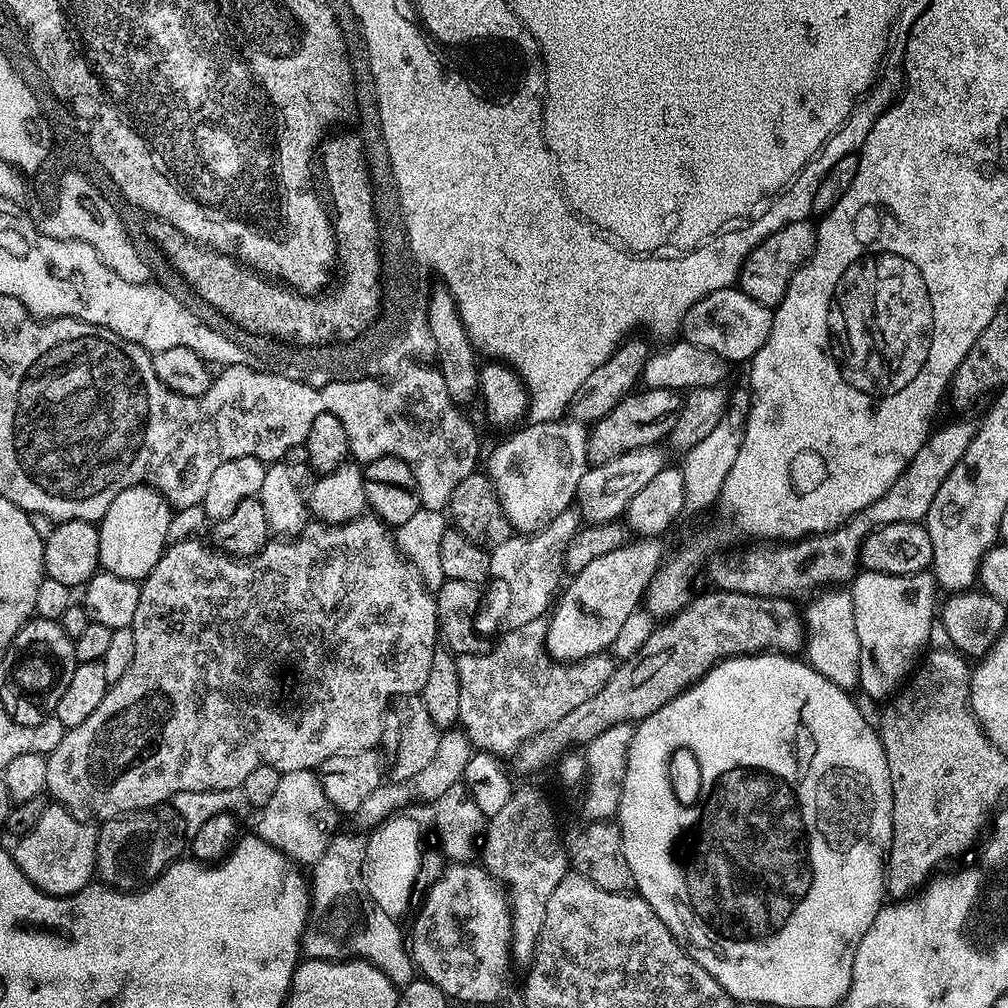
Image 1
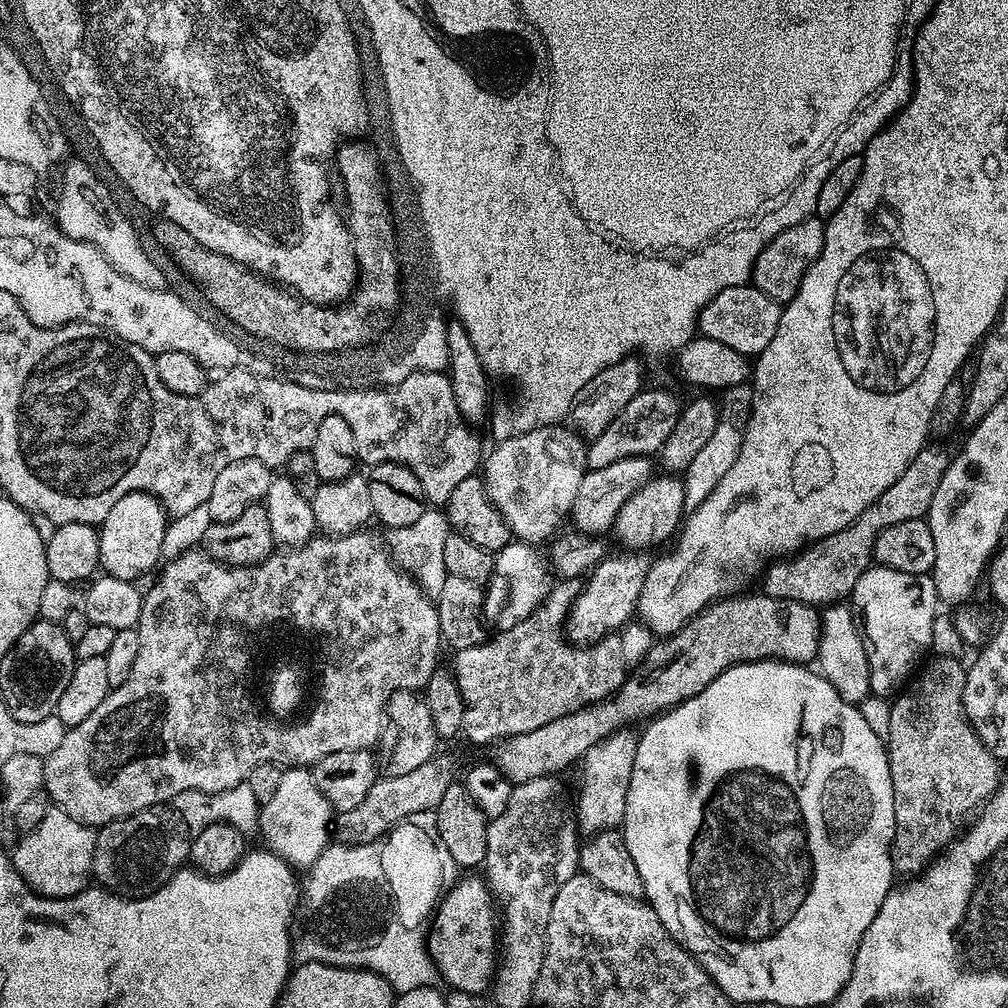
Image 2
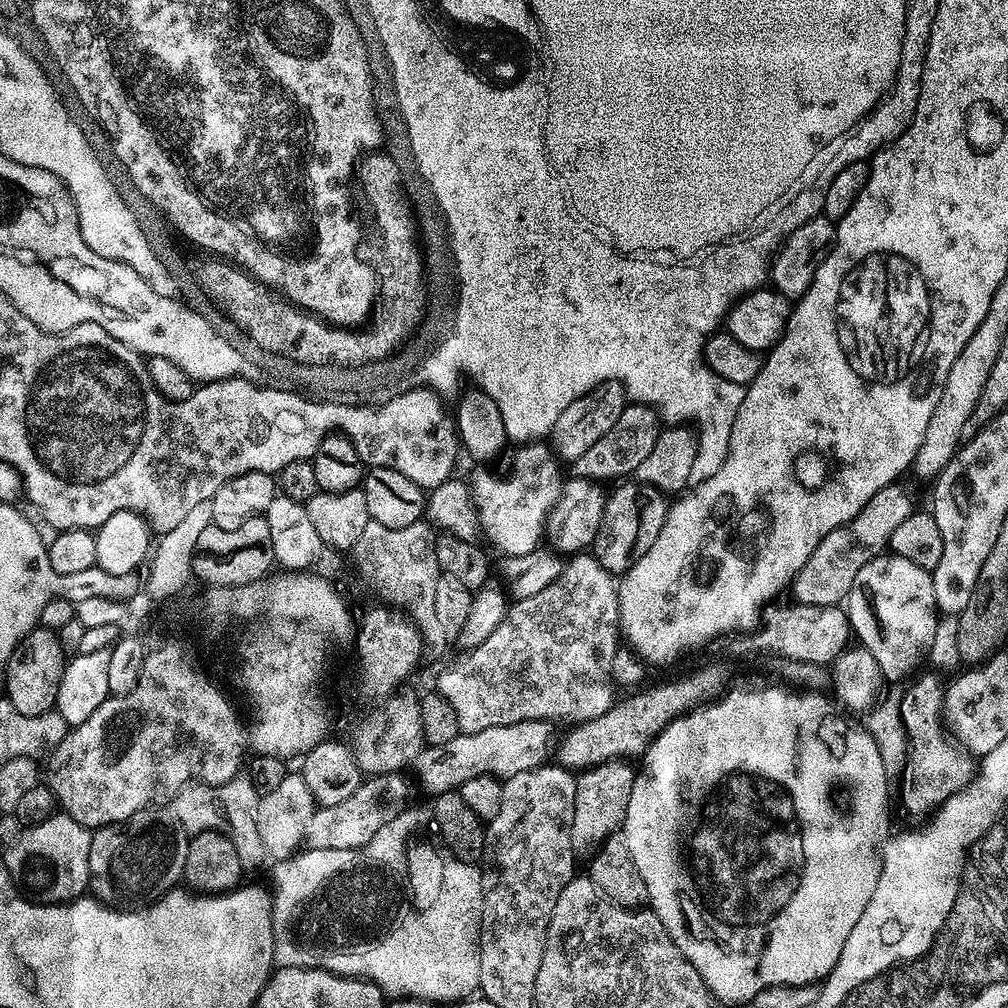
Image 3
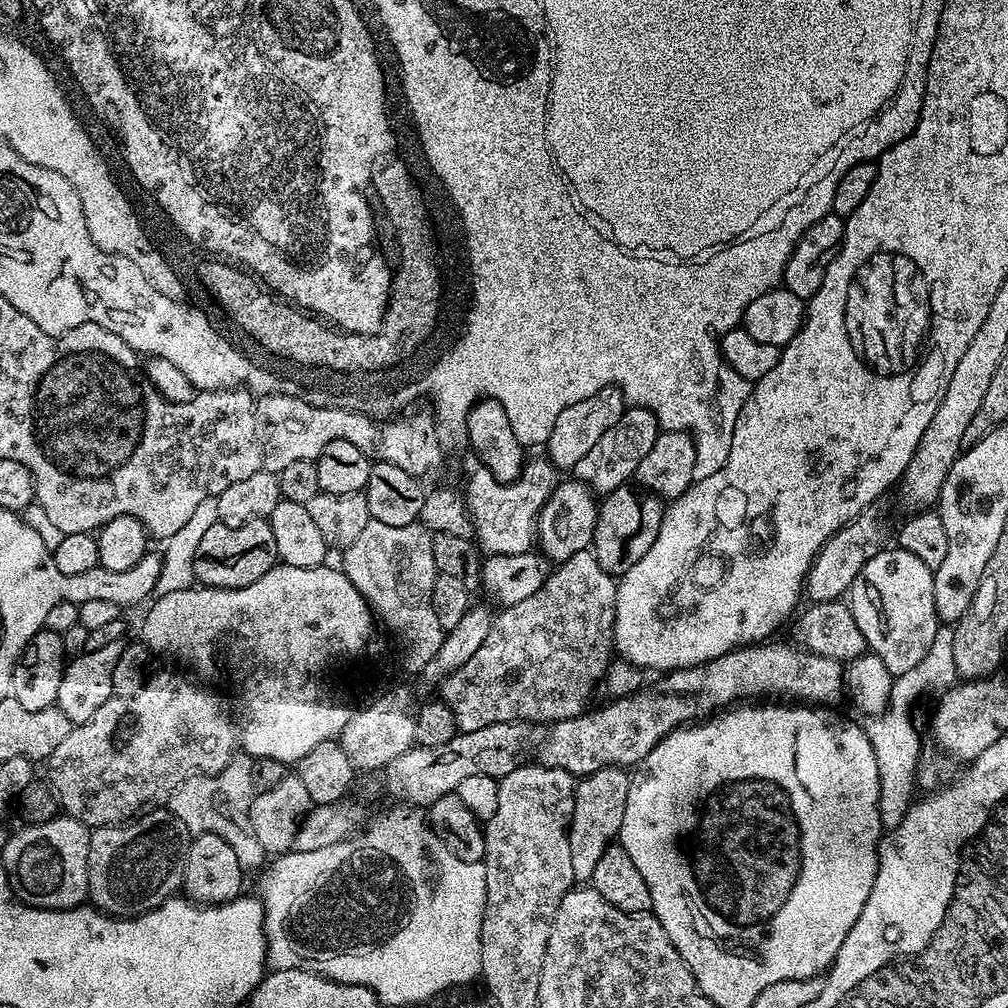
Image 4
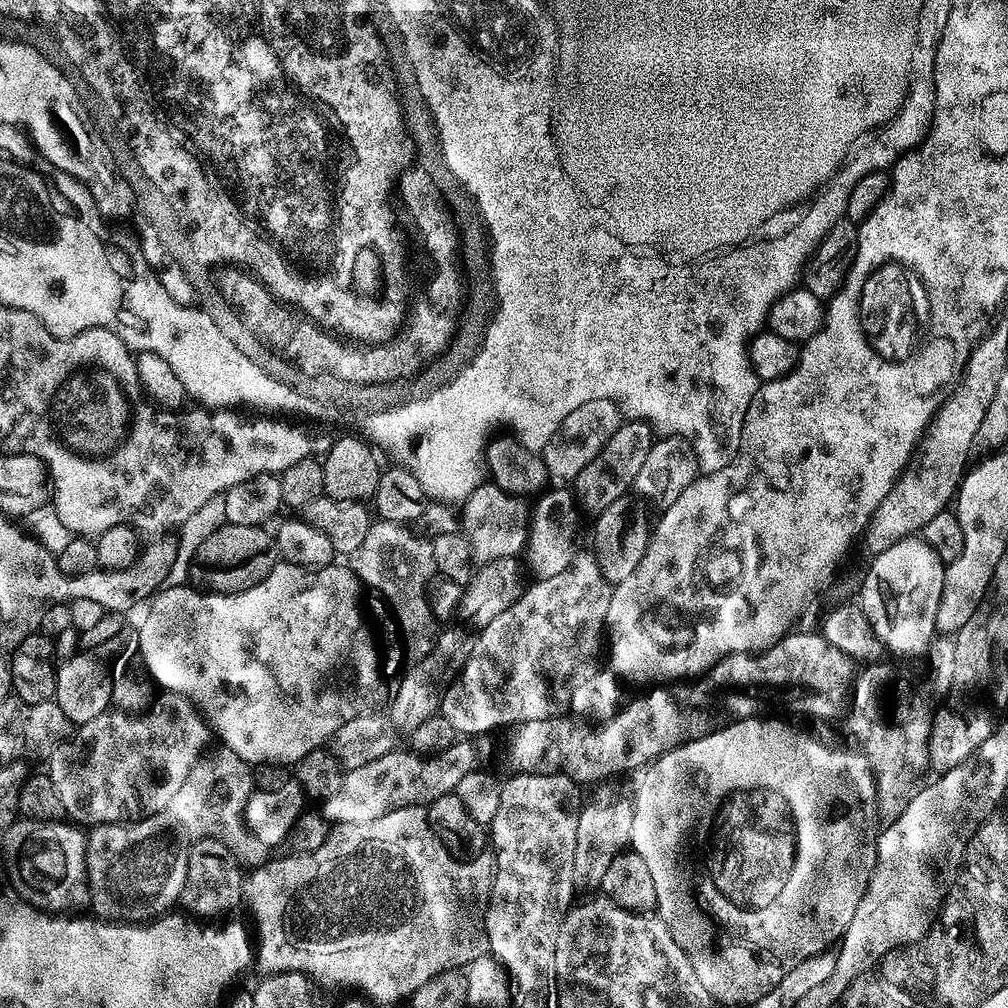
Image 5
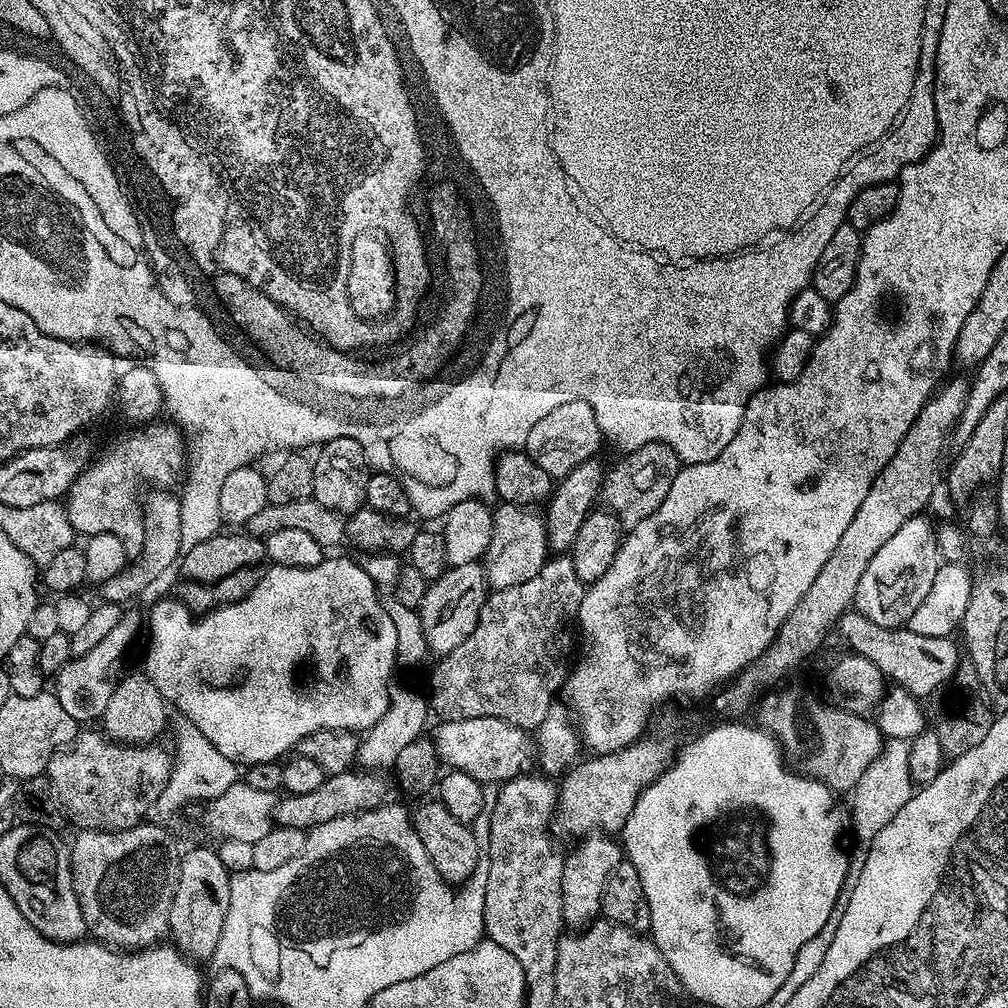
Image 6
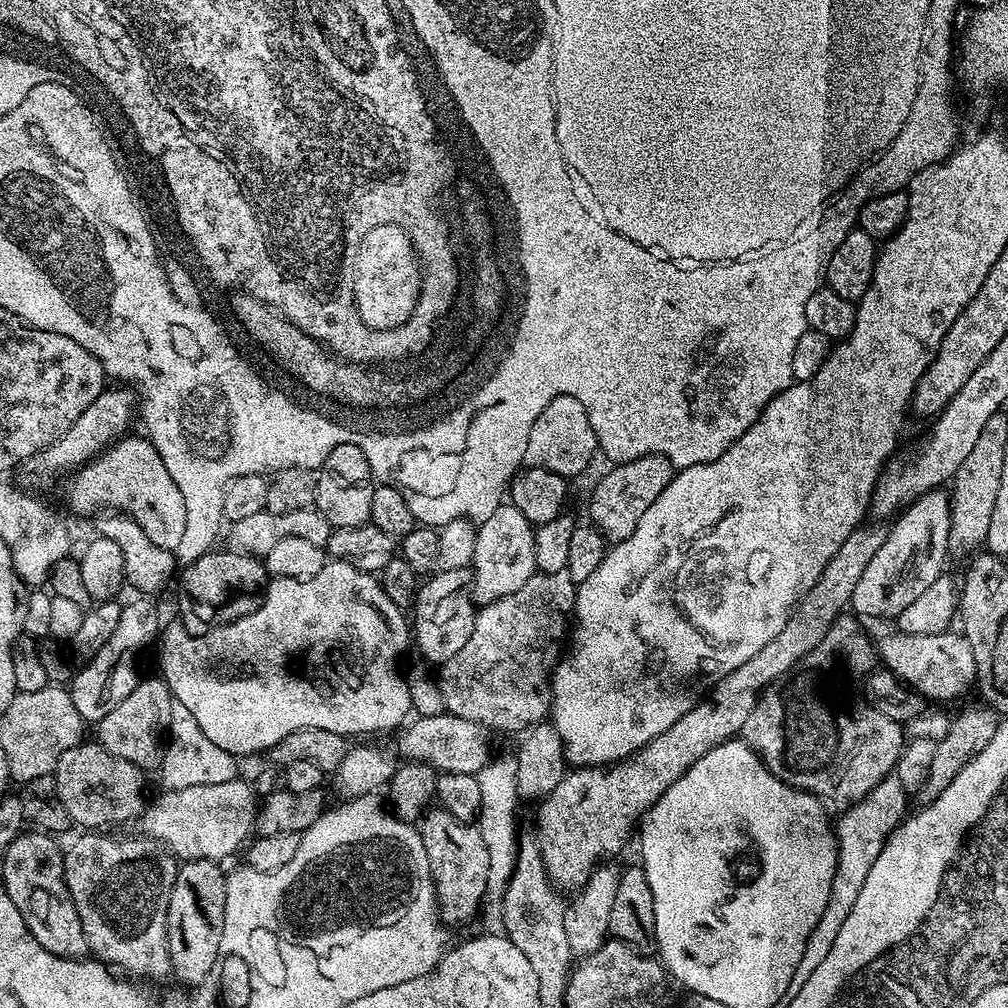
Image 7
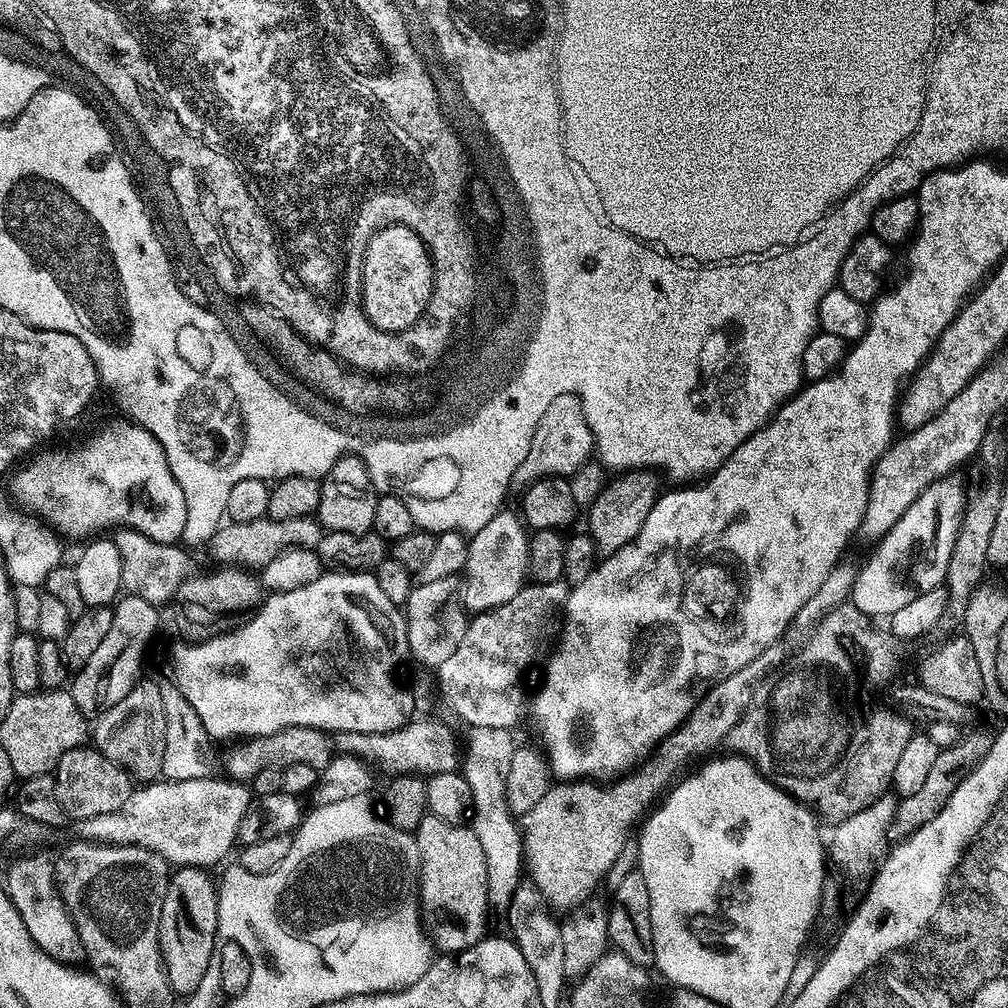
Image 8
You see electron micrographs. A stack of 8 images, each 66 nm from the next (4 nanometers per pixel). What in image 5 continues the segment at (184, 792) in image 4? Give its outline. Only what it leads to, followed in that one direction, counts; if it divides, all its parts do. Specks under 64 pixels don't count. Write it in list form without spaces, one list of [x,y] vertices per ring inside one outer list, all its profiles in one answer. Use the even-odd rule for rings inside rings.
[[[219,750],[213,756],[201,755],[192,769],[186,774],[186,780],[178,790],[174,790],[174,798],[170,798],[166,812],[173,824],[189,841],[217,840],[235,858],[237,865],[251,870],[259,868],[261,864],[269,859],[269,849],[258,838],[248,831],[243,821],[243,806],[254,791],[254,768],[238,754],[227,750]]]

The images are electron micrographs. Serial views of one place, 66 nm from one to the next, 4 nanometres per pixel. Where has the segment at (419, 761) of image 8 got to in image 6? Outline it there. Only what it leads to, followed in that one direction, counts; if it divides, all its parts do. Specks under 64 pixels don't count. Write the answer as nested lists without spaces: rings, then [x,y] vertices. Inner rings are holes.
[[[502,718],[444,720],[430,739],[436,745],[437,757],[449,769],[470,774],[485,786],[500,786],[527,769],[524,767],[528,764],[528,752],[530,756],[529,733]]]

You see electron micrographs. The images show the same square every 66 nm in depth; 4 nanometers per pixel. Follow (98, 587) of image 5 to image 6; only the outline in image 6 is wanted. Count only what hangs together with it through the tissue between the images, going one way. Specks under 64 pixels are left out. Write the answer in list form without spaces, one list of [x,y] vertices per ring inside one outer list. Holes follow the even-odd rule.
[[[152,490],[143,497],[144,509],[144,545],[139,556],[123,568],[117,576],[99,585],[103,599],[109,604],[127,605],[127,600],[140,596],[168,567],[175,565],[182,555],[185,544],[182,540],[182,514],[179,495],[171,496],[168,490]],[[149,495],[149,496],[148,496]]]

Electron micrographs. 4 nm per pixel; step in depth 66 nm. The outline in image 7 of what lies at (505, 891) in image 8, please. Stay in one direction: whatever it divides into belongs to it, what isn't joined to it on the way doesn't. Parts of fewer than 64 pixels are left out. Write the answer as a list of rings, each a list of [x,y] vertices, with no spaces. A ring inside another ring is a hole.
[[[508,756],[495,762],[486,764],[481,771],[476,774],[479,782],[479,790],[482,795],[480,802],[480,814],[476,822],[476,827],[482,834],[482,840],[486,845],[489,855],[490,869],[487,875],[487,895],[496,900],[501,899],[513,876],[516,865],[516,854],[519,848],[518,835],[516,836],[516,822],[514,820],[514,810],[518,805],[516,795],[517,764],[515,757]]]

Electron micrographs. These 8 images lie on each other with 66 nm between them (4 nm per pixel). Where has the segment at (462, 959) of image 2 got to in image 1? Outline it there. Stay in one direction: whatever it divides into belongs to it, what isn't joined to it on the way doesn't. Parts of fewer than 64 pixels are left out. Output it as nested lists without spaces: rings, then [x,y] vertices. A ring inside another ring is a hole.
[[[449,863],[437,875],[436,880],[423,893],[418,907],[415,909],[414,918],[416,921],[412,924],[412,933],[409,931],[406,936],[406,951],[414,965],[415,971],[423,979],[433,983],[442,990],[449,1001],[461,1000],[464,1004],[496,1004],[508,992],[508,979],[512,976],[512,964],[514,965],[514,955],[512,952],[512,905],[504,884],[496,879],[487,868],[479,863],[454,864]]]

